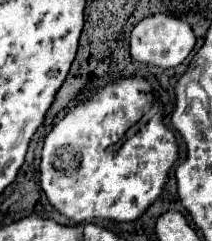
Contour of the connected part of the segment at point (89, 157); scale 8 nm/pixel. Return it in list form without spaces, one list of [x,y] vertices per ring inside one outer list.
[[[138,75],[122,77],[92,91],[86,101],[80,101],[58,123],[52,125],[40,155],[40,187],[50,205],[76,223],[88,219],[128,223],[142,217],[144,211],[160,197],[176,159],[176,137],[162,123],[162,107],[158,99],[154,99],[150,83]]]

